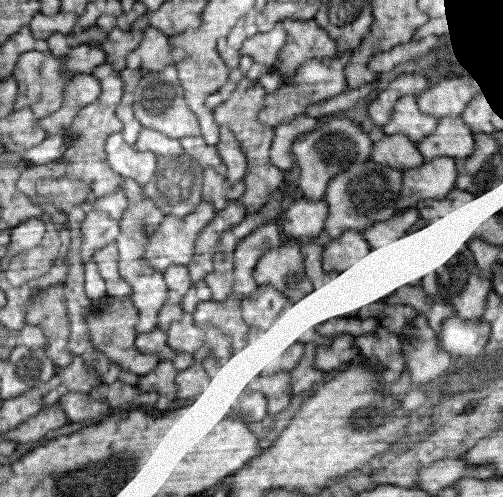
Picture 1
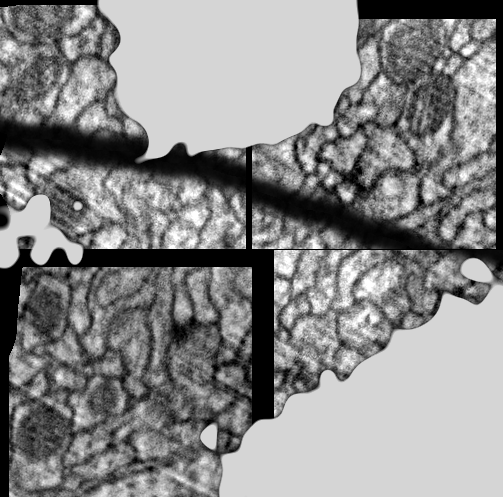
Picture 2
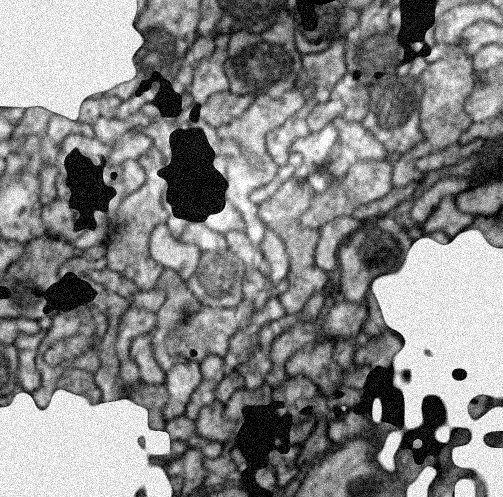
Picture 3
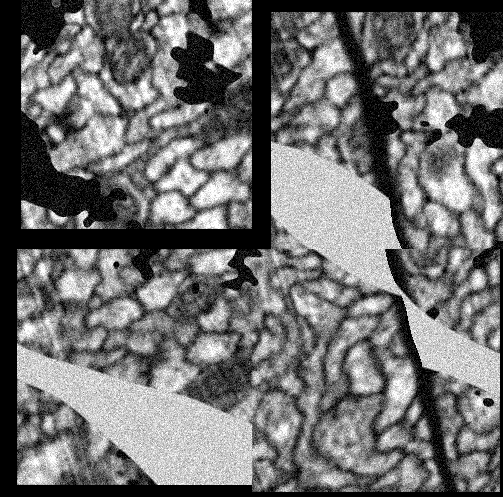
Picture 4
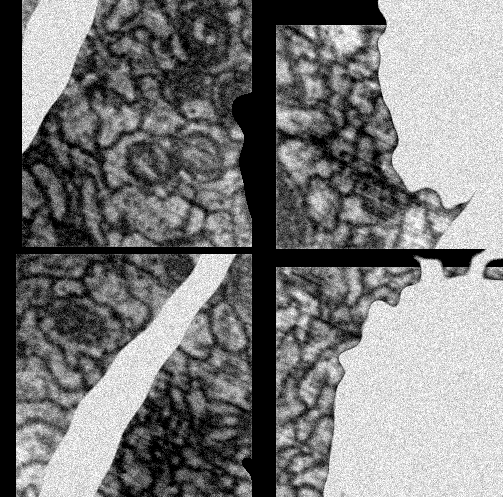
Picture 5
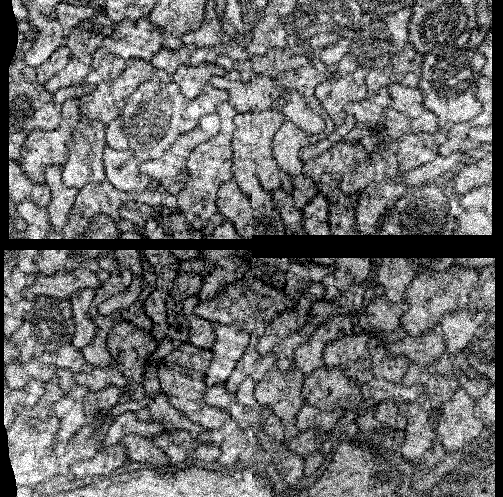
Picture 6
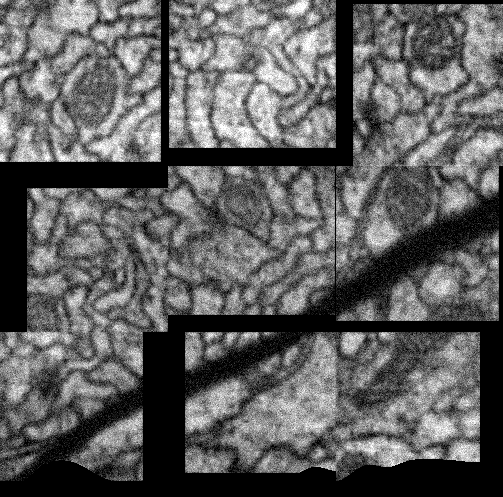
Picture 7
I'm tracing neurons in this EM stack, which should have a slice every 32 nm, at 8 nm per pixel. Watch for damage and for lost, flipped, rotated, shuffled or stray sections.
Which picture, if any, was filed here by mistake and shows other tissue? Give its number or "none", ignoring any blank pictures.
none

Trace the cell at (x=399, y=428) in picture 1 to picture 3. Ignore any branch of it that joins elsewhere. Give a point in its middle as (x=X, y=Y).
(x=345, y=492)

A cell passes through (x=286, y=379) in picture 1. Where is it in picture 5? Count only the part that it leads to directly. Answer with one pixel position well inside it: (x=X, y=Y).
(x=281, y=496)

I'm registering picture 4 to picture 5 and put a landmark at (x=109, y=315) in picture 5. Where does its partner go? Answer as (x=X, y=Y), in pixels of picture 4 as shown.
(x=351, y=108)

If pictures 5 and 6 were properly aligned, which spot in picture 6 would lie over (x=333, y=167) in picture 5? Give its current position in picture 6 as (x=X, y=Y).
(x=463, y=393)

